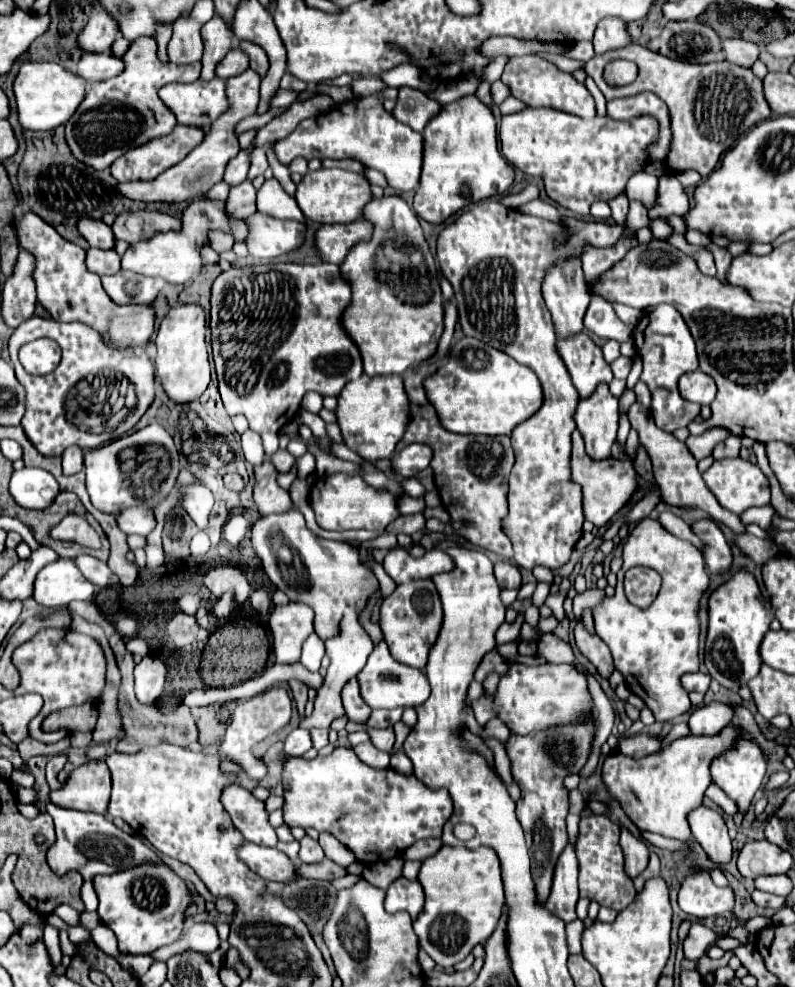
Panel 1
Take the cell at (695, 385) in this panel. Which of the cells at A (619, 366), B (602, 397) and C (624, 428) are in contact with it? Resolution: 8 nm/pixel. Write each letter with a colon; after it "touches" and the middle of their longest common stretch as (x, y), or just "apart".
A: apart
B: apart
C: apart

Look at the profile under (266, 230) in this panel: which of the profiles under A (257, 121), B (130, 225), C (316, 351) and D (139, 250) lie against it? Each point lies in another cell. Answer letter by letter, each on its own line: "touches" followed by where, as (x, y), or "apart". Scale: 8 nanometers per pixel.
A: apart
B: apart
C: touches (267, 260)
D: touches (249, 230)

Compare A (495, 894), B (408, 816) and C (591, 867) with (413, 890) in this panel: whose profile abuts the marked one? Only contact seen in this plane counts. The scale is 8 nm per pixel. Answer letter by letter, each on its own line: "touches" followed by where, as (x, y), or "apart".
A: touches (424, 901)
B: apart
C: apart

